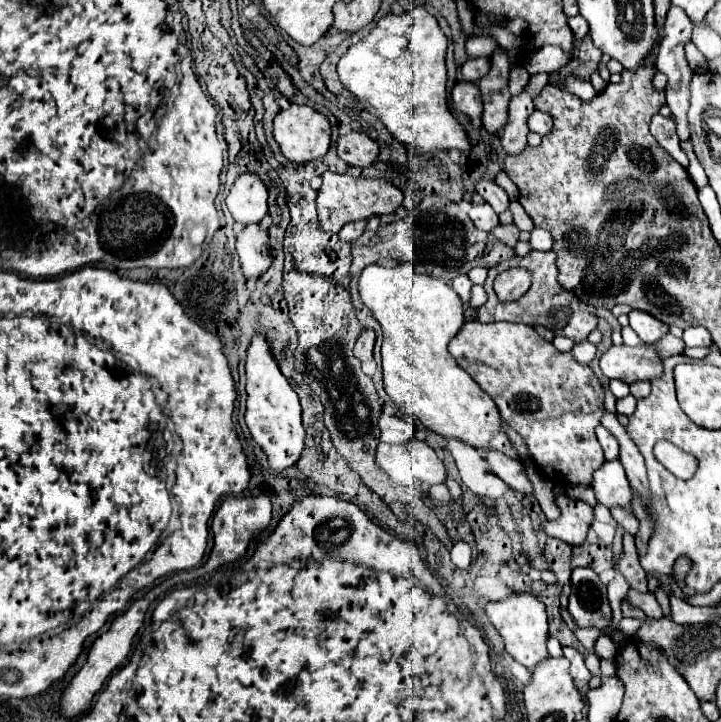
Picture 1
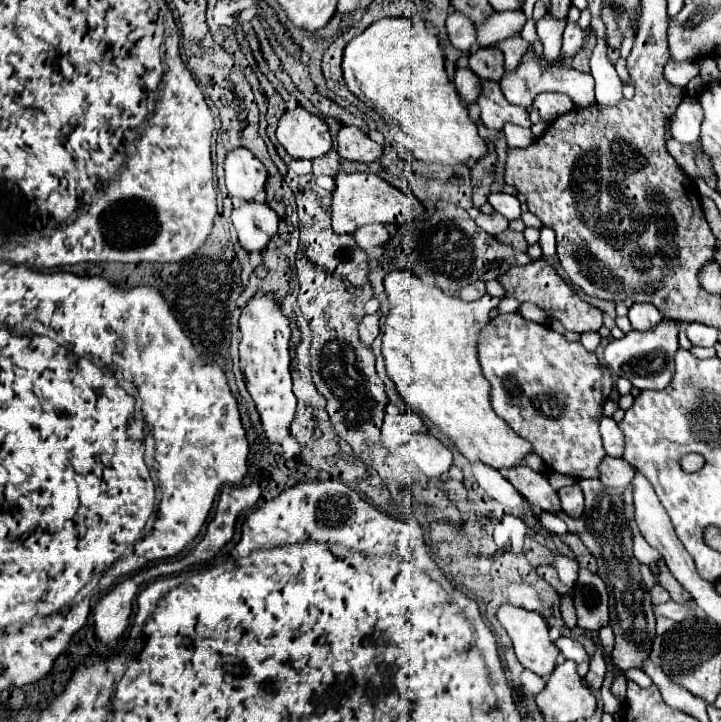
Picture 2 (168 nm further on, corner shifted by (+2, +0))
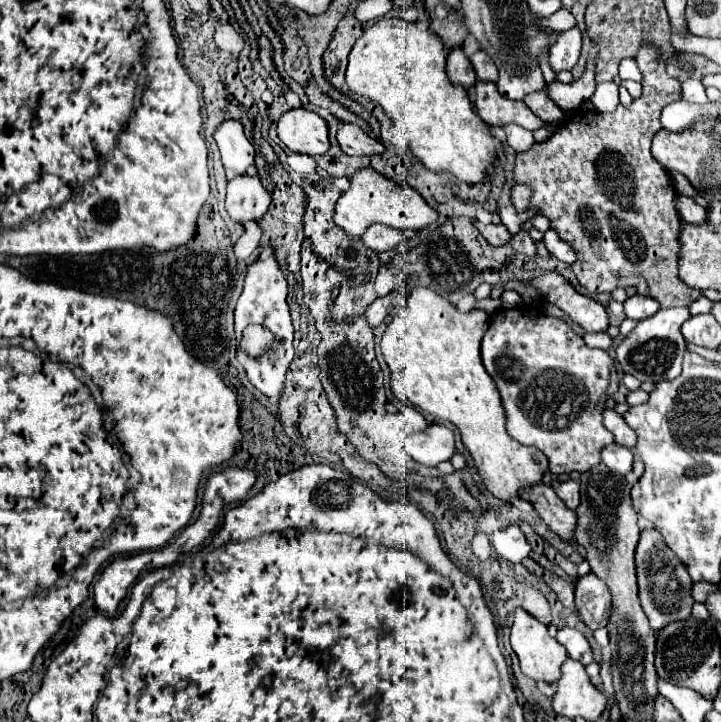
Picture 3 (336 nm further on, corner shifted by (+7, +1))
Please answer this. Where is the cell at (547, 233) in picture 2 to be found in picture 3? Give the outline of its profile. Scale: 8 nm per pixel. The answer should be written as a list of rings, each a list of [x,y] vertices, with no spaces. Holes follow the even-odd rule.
[[[551,229],[545,231],[543,243],[545,243],[547,251],[549,251],[553,257],[557,257],[559,261],[565,261],[565,263],[573,263],[573,261],[575,261],[575,251],[573,251],[565,241],[561,241],[555,231],[551,231]]]

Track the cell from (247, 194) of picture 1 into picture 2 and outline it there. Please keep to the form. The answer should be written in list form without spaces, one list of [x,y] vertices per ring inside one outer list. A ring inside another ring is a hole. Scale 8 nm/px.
[[[234,148],[228,152],[224,172],[228,192],[234,198],[254,200],[258,190],[266,184],[266,168],[248,148]]]

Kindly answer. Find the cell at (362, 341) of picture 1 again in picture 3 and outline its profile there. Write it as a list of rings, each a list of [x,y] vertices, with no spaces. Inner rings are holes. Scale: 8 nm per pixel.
[[[391,293],[391,295],[385,295],[385,297],[381,297],[381,299],[375,299],[375,301],[367,307],[367,311],[365,311],[365,319],[367,319],[369,327],[375,329],[377,325],[383,323],[383,319],[388,316],[392,309],[394,295],[395,293]]]

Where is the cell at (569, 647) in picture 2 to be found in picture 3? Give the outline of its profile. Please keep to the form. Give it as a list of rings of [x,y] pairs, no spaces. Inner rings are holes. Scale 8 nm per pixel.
[[[559,629],[557,631],[557,641],[567,649],[571,659],[575,659],[583,665],[589,665],[593,661],[591,647],[589,647],[587,639],[577,629]]]

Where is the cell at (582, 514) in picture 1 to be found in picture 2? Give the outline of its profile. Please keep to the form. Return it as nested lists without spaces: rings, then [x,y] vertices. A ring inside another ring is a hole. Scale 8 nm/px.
[[[578,484],[572,486],[564,486],[558,490],[560,494],[560,502],[562,502],[562,510],[572,516],[572,518],[580,518],[580,514],[584,512],[584,496],[582,496],[582,488]]]

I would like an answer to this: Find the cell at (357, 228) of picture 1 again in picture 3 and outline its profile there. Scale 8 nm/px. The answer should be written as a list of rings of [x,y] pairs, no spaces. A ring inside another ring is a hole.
[[[371,225],[363,237],[361,237],[363,245],[373,249],[373,251],[389,251],[393,247],[397,247],[403,241],[403,233],[399,229],[391,229],[387,225]]]

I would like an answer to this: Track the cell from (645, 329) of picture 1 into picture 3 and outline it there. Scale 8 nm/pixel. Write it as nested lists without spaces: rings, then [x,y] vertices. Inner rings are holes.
[[[633,295],[623,305],[625,305],[625,315],[635,321],[647,319],[659,311],[659,303],[651,297],[643,297],[643,295]]]

